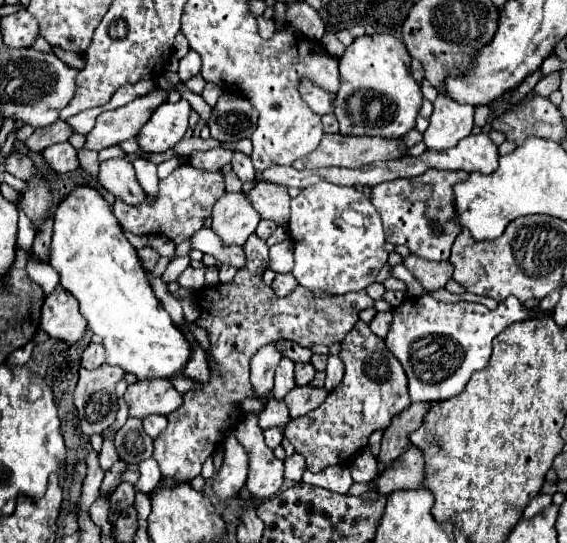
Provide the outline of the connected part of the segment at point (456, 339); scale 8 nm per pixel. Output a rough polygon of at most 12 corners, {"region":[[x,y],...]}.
{"region":[[407,297],[385,337],[411,401],[459,395],[535,309]]}

